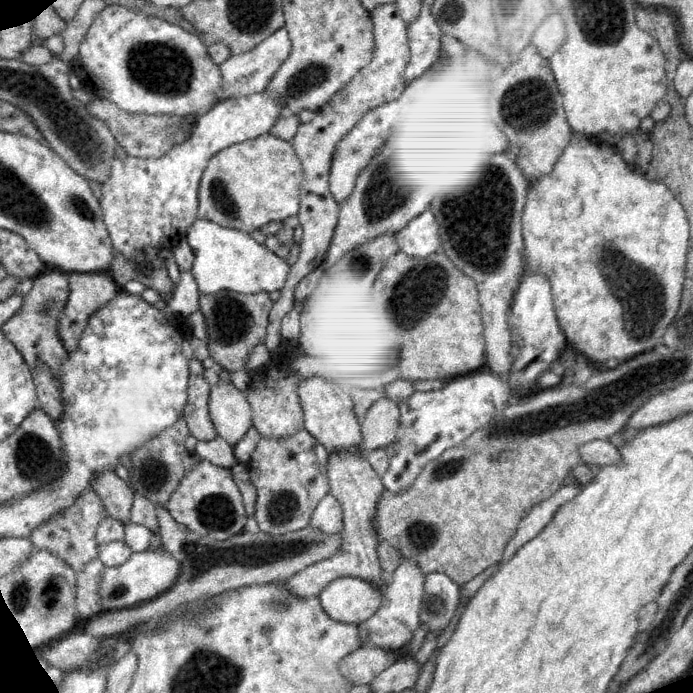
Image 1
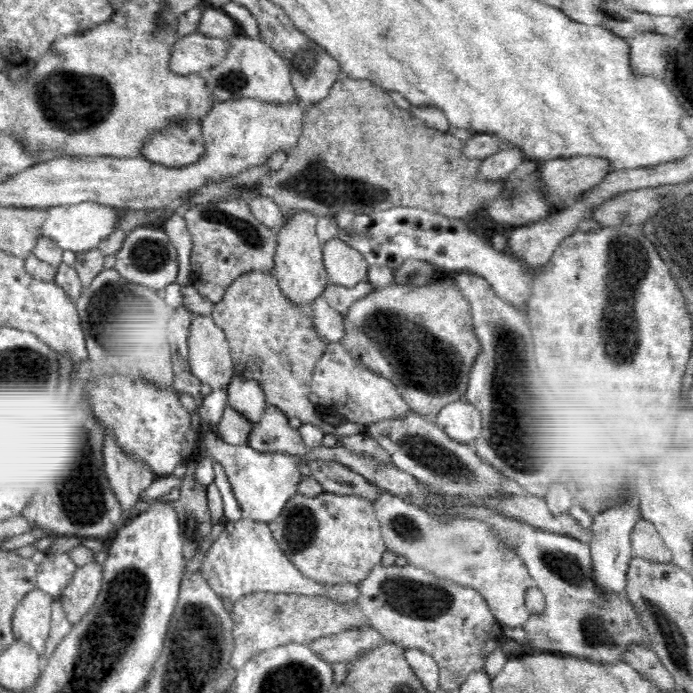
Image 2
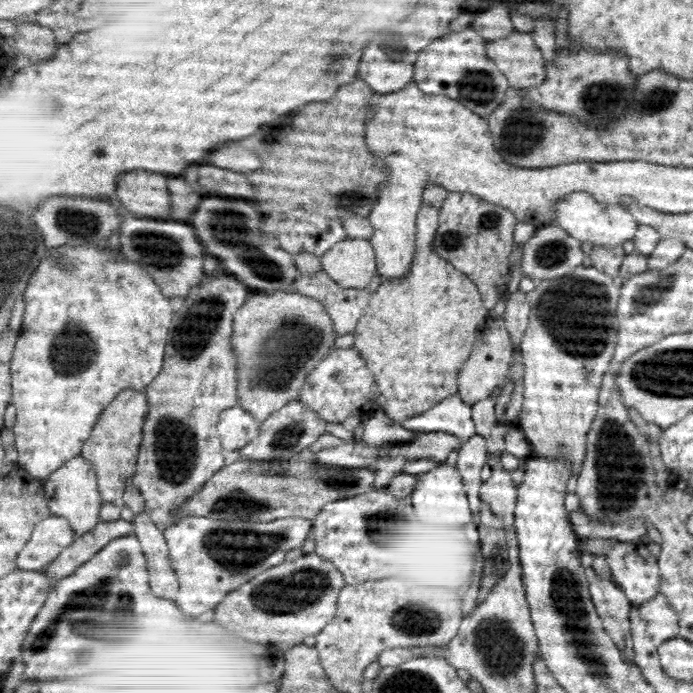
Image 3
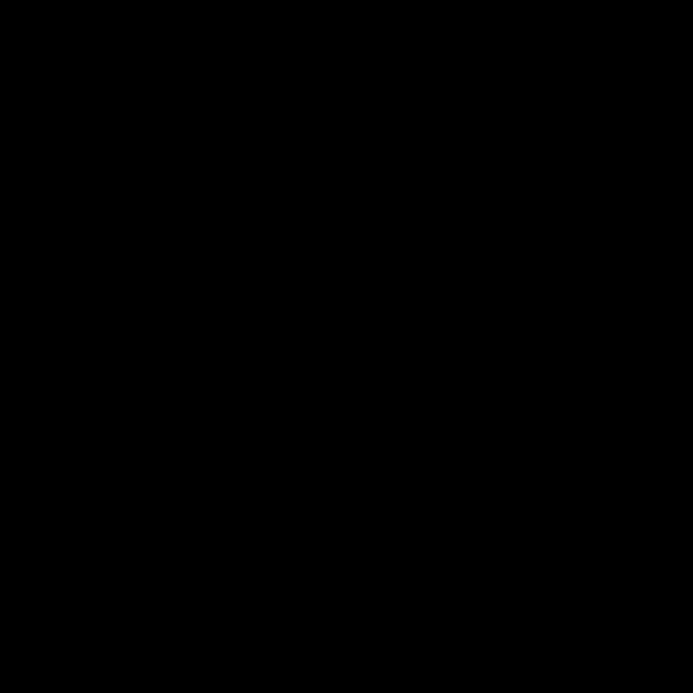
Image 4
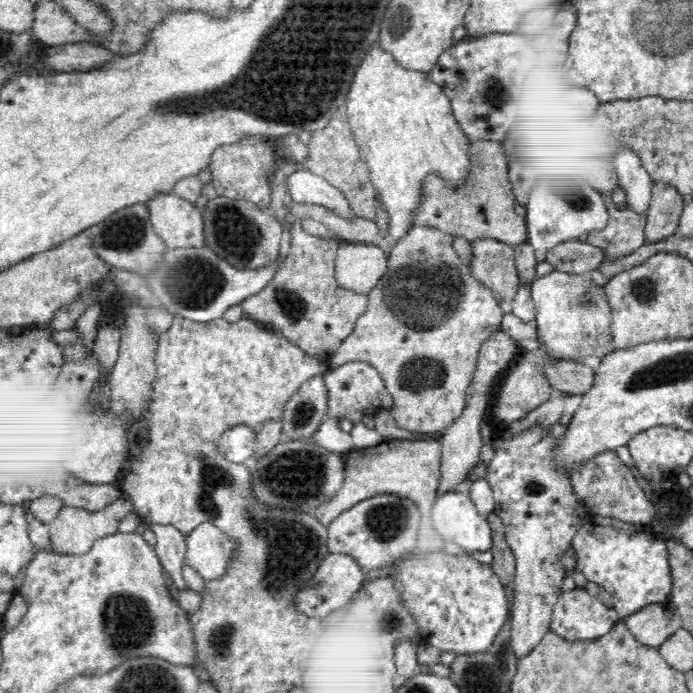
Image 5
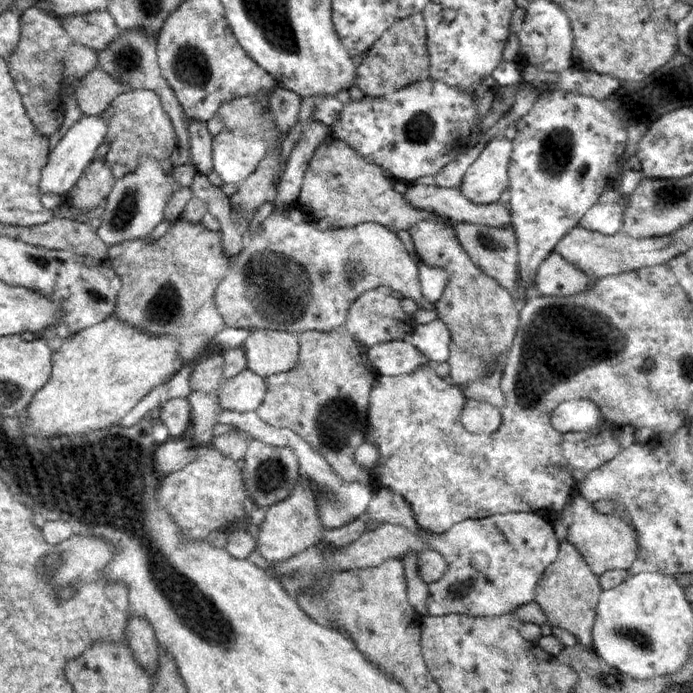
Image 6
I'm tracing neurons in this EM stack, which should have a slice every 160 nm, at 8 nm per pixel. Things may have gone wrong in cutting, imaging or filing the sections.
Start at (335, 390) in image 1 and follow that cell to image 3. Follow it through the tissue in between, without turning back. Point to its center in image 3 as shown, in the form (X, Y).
(419, 138)

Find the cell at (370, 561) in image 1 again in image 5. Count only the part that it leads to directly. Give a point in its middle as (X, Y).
(684, 144)

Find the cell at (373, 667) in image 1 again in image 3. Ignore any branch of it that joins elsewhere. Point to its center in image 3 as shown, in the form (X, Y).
(518, 57)

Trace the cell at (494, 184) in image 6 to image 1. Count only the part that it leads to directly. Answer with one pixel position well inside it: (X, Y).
(226, 259)

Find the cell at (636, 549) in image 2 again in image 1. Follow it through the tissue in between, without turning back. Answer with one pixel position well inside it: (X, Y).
(546, 37)

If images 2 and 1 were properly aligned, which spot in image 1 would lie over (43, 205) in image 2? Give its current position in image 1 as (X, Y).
(135, 605)

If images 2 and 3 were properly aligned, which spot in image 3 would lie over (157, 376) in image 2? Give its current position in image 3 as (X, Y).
(535, 376)

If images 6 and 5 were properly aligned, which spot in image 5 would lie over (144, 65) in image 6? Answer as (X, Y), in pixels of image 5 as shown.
(676, 238)

